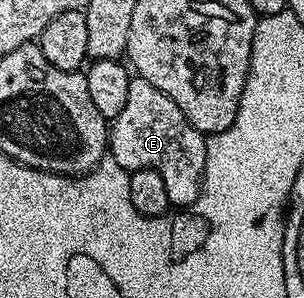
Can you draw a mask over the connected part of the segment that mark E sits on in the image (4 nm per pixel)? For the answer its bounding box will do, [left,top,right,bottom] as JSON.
[108,77,206,208]

